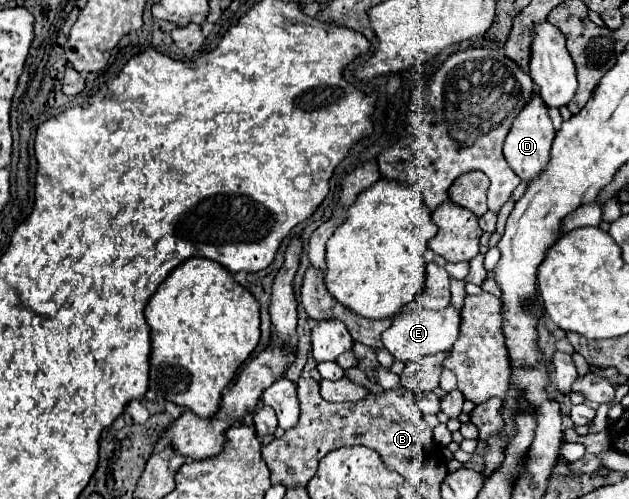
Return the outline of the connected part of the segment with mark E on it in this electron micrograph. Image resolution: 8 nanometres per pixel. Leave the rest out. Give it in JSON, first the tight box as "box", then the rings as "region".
{"box":[381,304,461,362],"region":[[[449,304],[443,310],[411,310],[411,312],[401,312],[393,318],[391,328],[387,328],[381,336],[385,348],[395,356],[395,360],[401,362],[411,362],[411,360],[421,360],[423,356],[437,354],[437,352],[447,352],[455,346],[457,338],[461,332],[461,310]]]}

